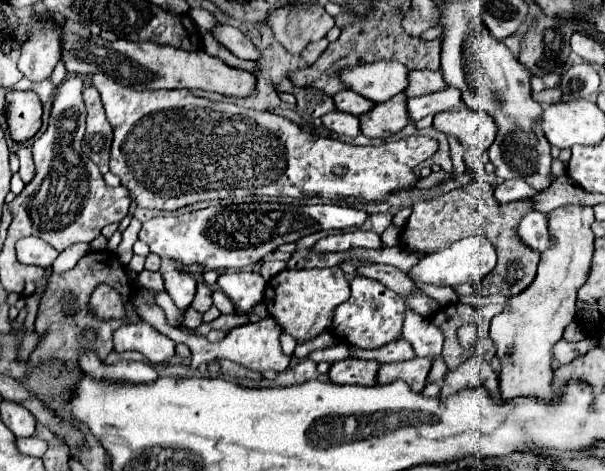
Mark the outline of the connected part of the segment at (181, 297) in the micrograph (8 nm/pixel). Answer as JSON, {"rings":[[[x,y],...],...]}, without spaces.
{"rings":[[[254,202],[232,206],[210,206],[180,216],[152,218],[142,224],[140,240],[150,246],[150,252],[162,258],[160,274],[166,292],[180,310],[187,310],[196,293],[197,282],[186,271],[192,264],[202,264],[204,270],[244,268],[260,262],[286,242],[296,242],[318,230],[344,230],[360,226],[368,218],[366,212],[340,204],[278,204]]]}

